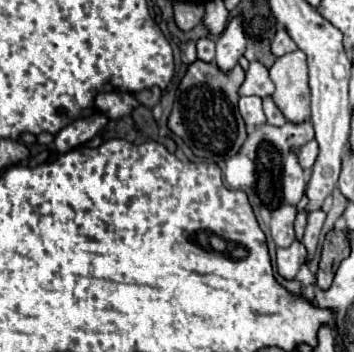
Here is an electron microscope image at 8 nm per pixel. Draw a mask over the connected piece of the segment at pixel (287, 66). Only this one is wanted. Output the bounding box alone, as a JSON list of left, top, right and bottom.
[271,51,309,123]

